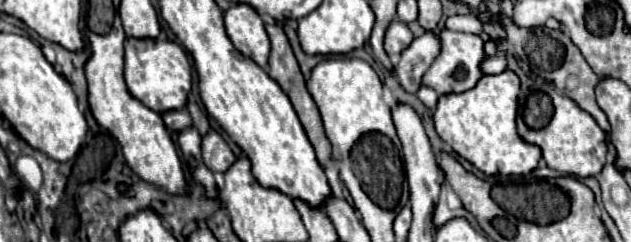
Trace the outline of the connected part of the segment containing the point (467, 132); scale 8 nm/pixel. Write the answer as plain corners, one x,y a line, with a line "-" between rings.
513,71
483,75
473,89
459,95
451,93
439,97
439,103
433,113
437,133
459,157
473,163
487,177
527,175
537,167
541,159
541,149
531,143
525,143
517,135
517,97
519,77

